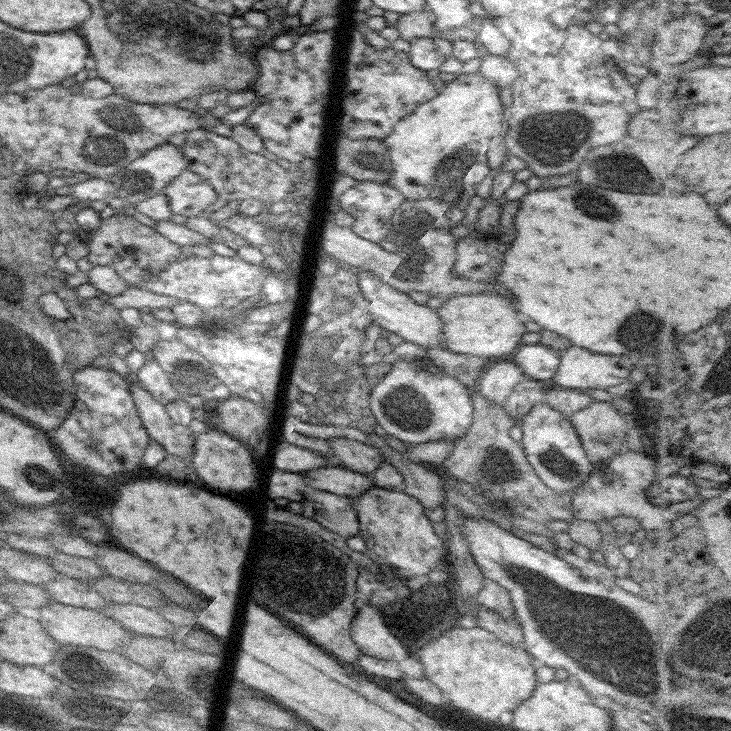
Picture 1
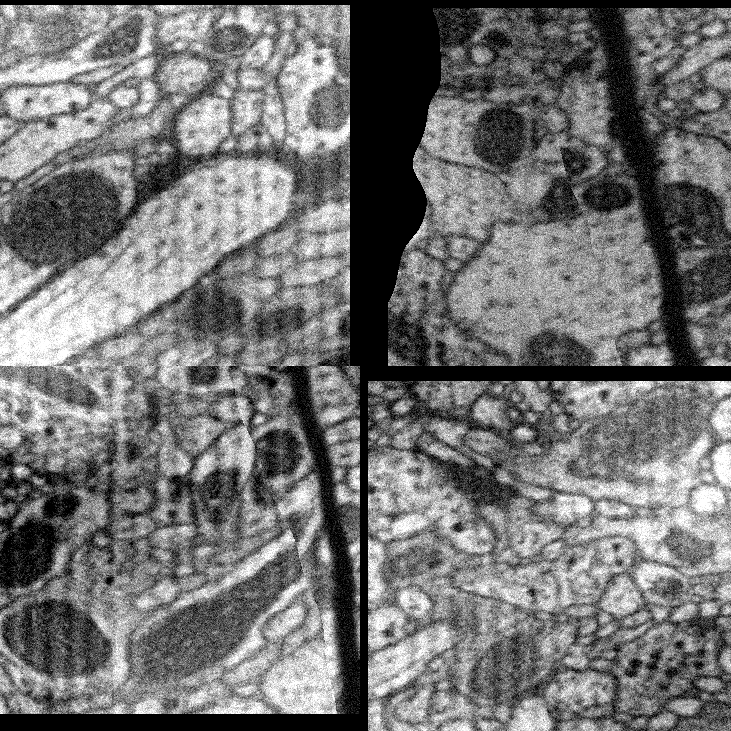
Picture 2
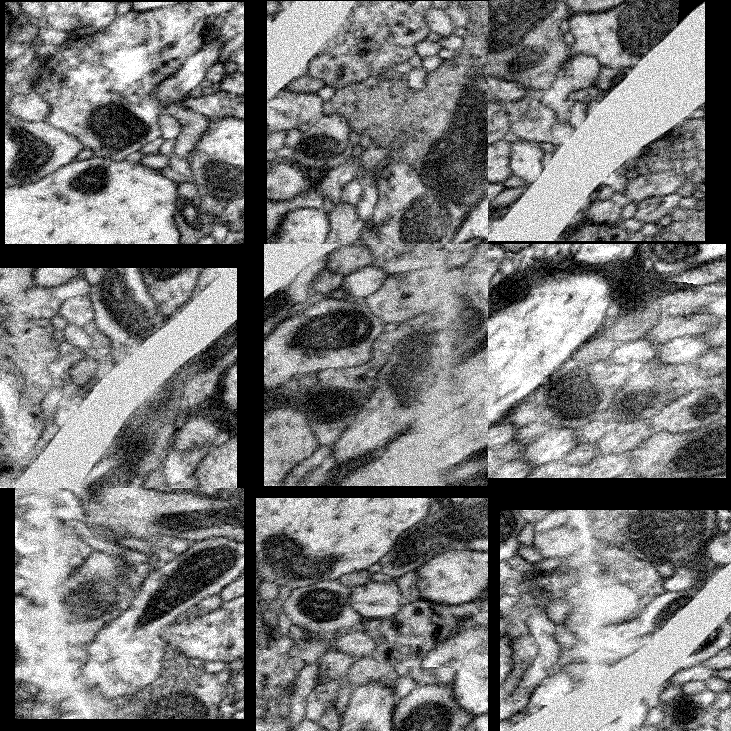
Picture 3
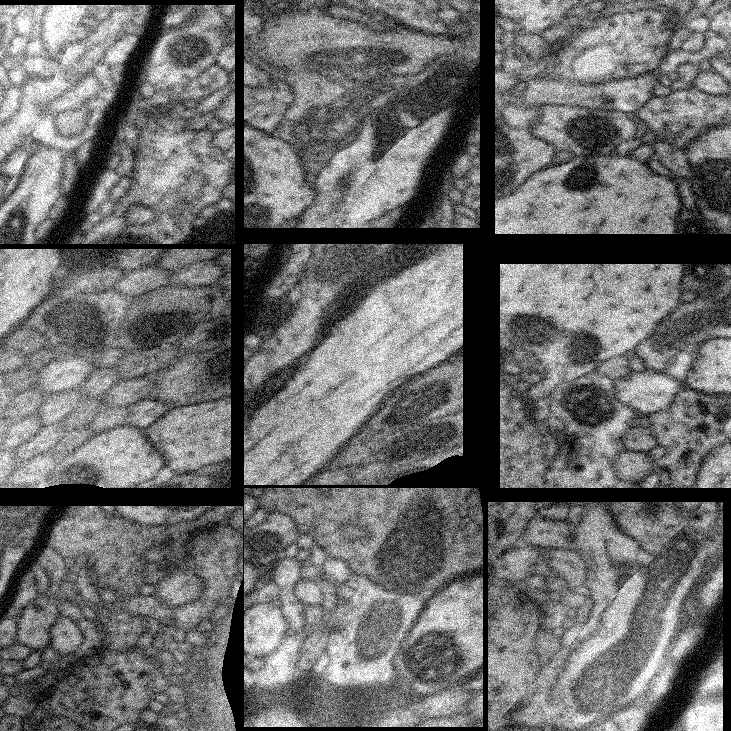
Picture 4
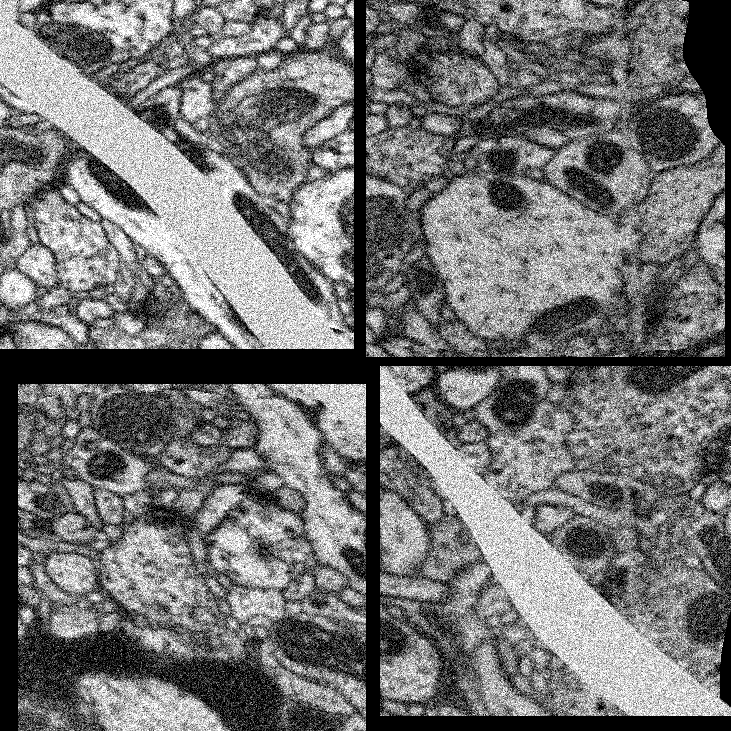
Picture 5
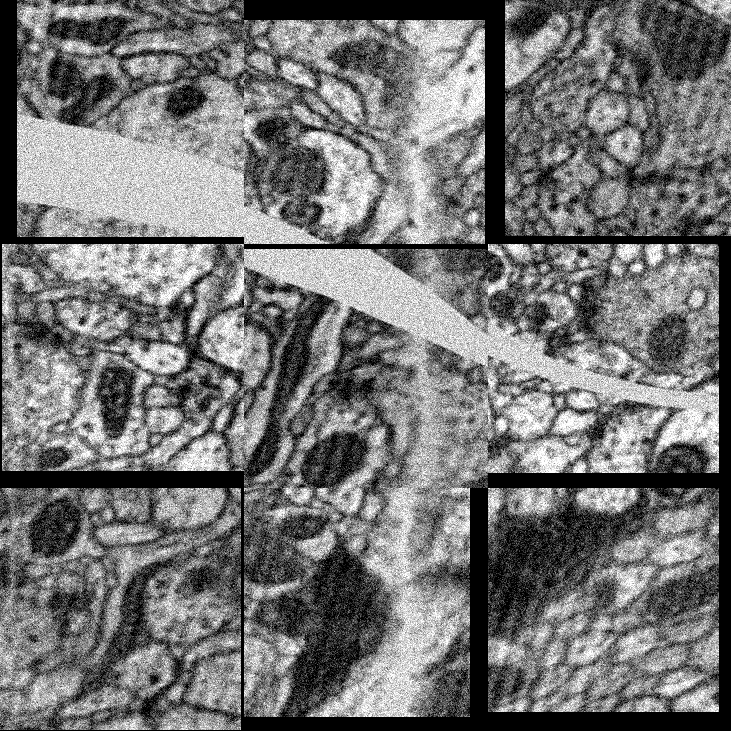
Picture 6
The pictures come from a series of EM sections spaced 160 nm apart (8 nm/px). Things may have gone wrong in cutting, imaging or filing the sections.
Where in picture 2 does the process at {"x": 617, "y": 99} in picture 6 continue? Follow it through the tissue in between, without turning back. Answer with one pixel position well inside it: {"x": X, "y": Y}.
{"x": 624, "y": 598}

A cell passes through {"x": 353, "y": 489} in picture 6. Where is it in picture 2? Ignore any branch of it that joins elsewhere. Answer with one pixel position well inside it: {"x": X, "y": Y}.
{"x": 37, "y": 146}

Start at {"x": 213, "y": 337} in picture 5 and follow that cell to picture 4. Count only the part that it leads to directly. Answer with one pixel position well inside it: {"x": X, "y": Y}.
{"x": 700, "y": 421}

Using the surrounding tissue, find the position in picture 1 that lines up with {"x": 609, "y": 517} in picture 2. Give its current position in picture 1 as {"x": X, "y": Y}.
{"x": 194, "y": 114}

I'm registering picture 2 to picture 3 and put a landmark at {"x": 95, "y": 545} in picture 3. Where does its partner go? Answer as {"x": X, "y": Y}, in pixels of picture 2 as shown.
{"x": 438, "y": 494}

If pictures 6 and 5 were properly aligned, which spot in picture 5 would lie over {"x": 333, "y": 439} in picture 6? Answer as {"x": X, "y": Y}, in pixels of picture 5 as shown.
{"x": 264, "y": 533}

